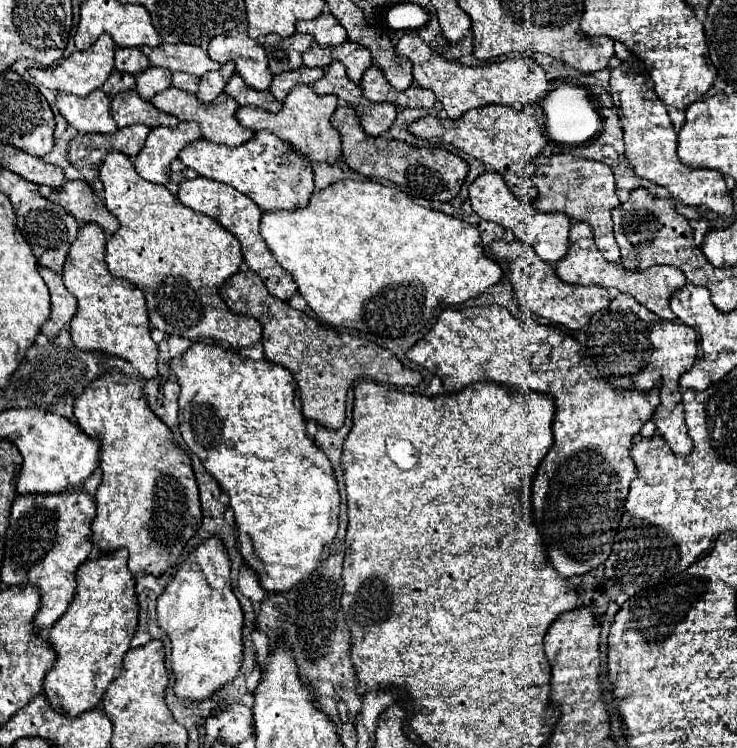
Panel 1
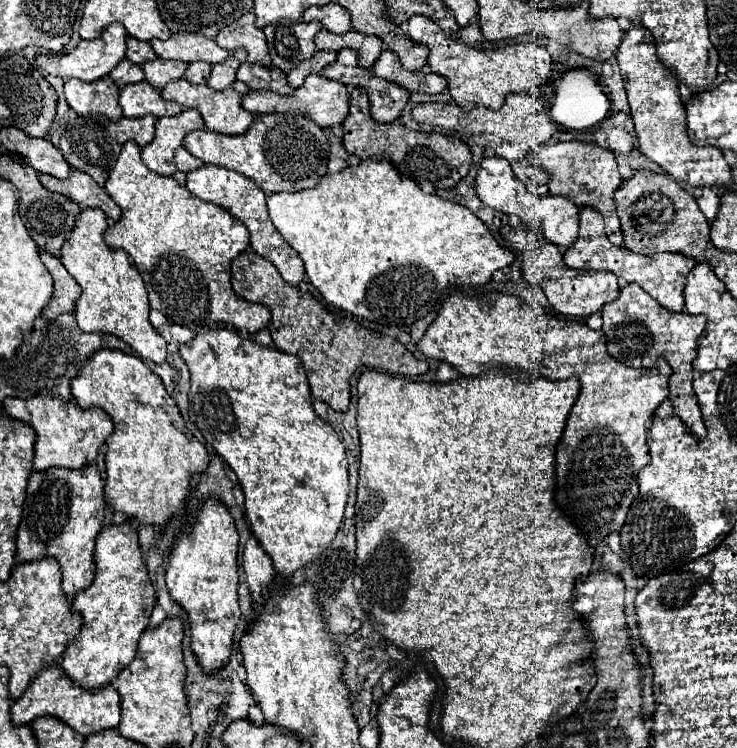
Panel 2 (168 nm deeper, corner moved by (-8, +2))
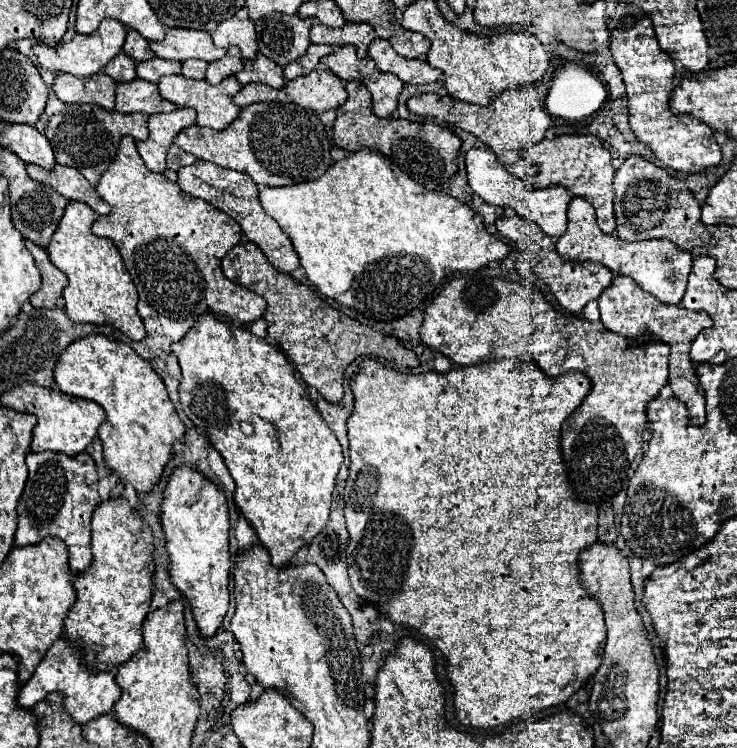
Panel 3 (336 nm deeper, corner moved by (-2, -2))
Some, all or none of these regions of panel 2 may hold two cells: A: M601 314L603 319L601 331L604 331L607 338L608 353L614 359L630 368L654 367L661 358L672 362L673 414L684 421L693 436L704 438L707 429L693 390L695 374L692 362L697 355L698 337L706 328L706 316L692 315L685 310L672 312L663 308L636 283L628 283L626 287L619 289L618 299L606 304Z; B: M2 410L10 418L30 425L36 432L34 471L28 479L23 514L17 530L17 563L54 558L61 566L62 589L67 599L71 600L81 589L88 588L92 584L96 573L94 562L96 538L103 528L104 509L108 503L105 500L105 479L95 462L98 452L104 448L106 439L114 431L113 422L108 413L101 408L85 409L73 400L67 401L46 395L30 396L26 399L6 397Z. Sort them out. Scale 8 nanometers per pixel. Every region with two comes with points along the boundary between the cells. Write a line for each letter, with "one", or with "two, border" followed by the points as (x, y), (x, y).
A: one
B: two, border (94, 465), (88, 463), (76, 468), (52, 465), (46, 469), (34, 471)

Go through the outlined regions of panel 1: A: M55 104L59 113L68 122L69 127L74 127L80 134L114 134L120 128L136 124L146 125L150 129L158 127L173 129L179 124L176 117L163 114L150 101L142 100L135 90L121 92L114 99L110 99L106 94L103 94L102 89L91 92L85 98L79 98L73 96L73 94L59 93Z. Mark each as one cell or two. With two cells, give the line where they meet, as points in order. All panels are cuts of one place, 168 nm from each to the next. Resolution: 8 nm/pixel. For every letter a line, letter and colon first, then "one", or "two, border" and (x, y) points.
A: two, border (111, 99), (111, 116), (119, 128)

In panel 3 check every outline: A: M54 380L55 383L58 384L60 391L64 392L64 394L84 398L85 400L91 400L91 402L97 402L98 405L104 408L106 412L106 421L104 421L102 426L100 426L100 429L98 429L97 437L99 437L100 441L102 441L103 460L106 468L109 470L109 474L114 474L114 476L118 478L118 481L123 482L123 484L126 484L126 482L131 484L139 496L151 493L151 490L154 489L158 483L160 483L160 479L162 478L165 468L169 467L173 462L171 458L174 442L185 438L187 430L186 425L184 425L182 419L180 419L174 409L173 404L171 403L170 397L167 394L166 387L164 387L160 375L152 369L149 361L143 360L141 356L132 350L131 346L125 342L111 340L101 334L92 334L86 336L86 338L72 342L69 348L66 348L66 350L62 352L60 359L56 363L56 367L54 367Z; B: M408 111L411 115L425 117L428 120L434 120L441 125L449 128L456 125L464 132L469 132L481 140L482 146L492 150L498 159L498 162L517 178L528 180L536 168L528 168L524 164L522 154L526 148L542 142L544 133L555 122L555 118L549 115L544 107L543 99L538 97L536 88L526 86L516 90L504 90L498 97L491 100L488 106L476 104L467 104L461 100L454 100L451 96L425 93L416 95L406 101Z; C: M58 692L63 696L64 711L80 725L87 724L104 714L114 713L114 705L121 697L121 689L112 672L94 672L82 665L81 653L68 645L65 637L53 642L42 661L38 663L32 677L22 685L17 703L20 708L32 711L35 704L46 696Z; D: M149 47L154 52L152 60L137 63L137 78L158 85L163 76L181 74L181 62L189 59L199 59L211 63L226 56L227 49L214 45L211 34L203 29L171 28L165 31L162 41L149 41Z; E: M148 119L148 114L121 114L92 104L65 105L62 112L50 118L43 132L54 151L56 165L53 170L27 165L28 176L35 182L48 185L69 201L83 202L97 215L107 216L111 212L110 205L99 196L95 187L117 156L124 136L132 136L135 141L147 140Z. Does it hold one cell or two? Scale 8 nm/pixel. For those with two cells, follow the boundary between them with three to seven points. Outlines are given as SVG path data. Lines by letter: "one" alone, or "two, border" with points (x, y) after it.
A: one
B: one
C: one
D: two, border (155, 57), (168, 59), (180, 62)
E: two, border (56, 164), (75, 167), (94, 187)

